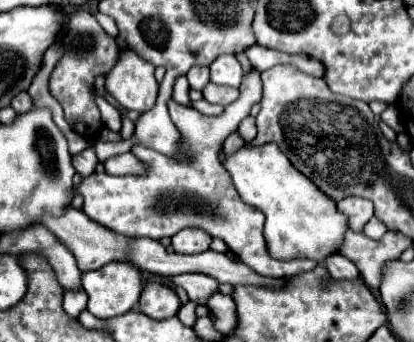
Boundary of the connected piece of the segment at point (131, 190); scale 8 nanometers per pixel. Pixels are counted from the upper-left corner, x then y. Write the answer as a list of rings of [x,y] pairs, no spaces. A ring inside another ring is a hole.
[[[250,70],[242,78],[238,100],[226,106],[224,114],[216,118],[204,116],[198,110],[182,106],[170,98],[170,118],[182,136],[180,150],[182,154],[186,154],[188,160],[176,160],[172,156],[164,156],[160,152],[136,146],[132,154],[140,158],[140,162],[144,162],[148,170],[142,176],[112,176],[106,172],[94,172],[92,176],[84,178],[80,186],[74,188],[74,192],[80,192],[84,198],[84,212],[94,222],[110,228],[112,232],[132,238],[148,236],[152,240],[160,240],[164,236],[174,236],[178,230],[184,228],[200,228],[212,238],[224,240],[230,252],[240,256],[242,262],[260,276],[290,278],[294,274],[316,268],[316,260],[276,260],[268,254],[266,240],[262,234],[264,214],[240,198],[226,168],[218,158],[226,136],[238,128],[238,124],[250,114],[252,104],[260,102],[260,98],[262,80],[258,70]]]

